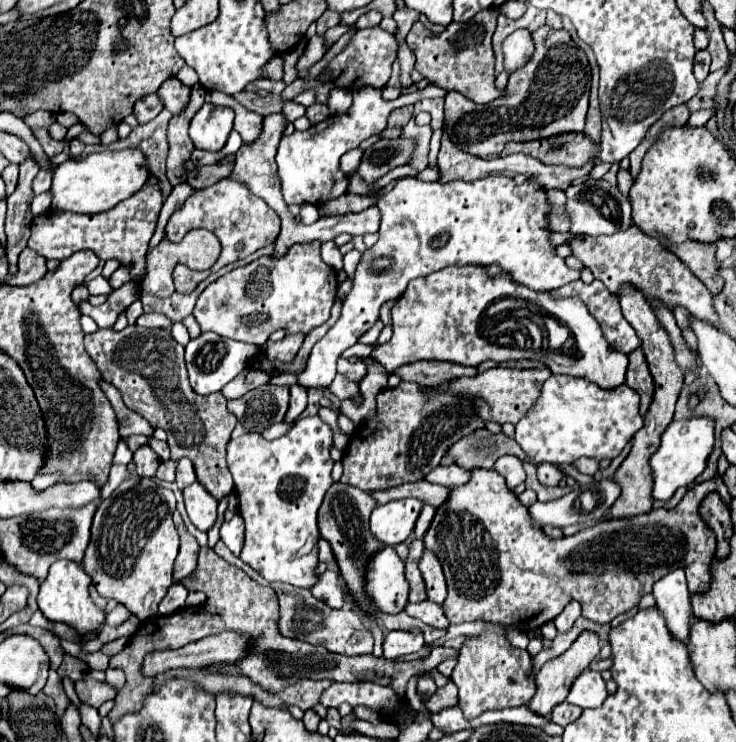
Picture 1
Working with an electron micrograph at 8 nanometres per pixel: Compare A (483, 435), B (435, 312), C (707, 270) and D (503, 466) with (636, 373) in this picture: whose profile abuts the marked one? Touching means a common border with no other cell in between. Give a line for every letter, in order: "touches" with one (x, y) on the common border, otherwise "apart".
A: apart
B: touches (626, 368)
C: apart
D: apart

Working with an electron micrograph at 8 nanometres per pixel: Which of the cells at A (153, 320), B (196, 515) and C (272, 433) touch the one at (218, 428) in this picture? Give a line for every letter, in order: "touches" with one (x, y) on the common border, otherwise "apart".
A: touches (151, 328)
B: touches (207, 490)
C: apart

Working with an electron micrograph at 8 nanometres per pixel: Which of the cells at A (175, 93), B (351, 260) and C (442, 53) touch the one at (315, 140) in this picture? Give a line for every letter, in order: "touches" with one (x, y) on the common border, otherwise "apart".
A: apart
B: apart
C: touches (439, 86)

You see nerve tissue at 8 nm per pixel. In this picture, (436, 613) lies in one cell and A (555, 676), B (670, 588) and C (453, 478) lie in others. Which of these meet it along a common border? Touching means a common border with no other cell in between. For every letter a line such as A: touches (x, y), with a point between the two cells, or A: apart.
A: apart
B: apart
C: apart

